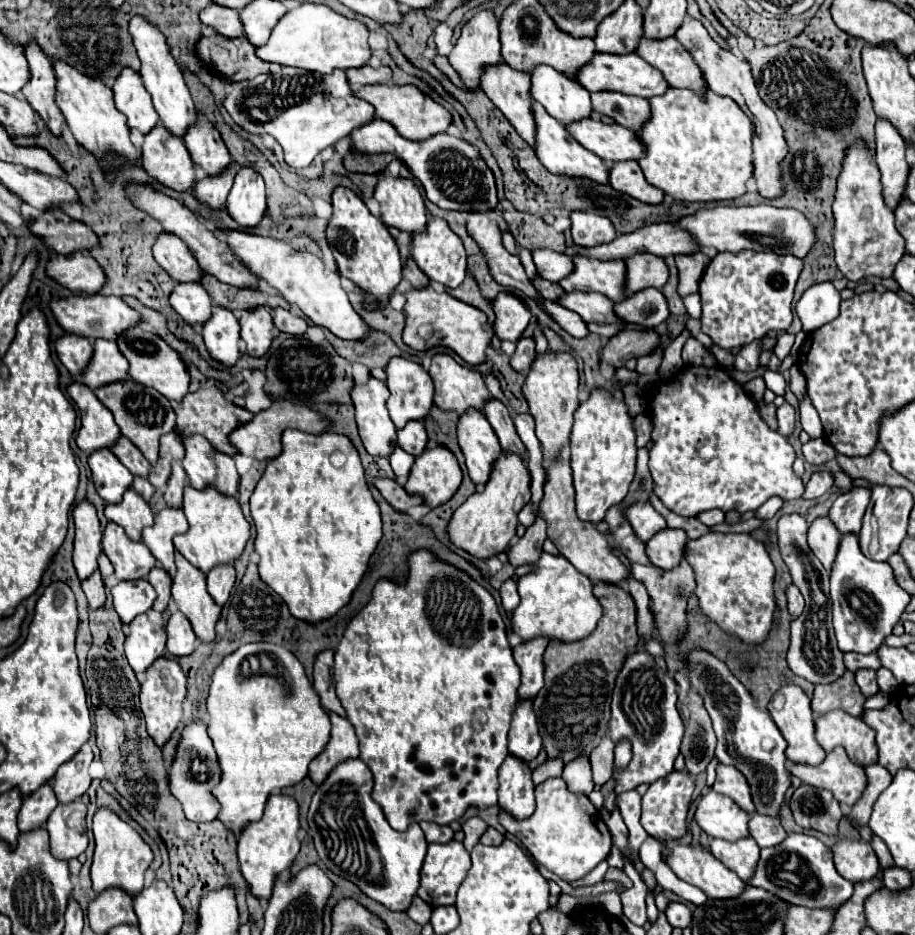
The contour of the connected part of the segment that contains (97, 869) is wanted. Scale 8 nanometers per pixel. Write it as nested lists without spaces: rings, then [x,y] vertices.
[[[99,808],[93,816],[93,834],[95,834],[95,856],[91,864],[91,882],[93,890],[99,894],[111,886],[123,888],[127,894],[135,896],[143,890],[143,874],[153,862],[153,852],[149,844],[139,836],[135,828],[123,822],[111,808]]]

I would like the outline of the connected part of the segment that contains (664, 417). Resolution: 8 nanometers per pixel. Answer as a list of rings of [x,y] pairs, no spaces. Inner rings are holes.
[[[685,366],[675,376],[647,388],[643,396],[647,398],[647,414],[653,414],[649,470],[655,482],[655,494],[675,514],[697,518],[701,512],[715,508],[743,514],[749,510],[755,512],[771,496],[783,500],[801,498],[805,486],[793,472],[793,446],[763,422],[757,402],[747,396],[743,386],[723,366]]]

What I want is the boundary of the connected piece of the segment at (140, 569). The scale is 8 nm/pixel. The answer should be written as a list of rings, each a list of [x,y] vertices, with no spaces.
[[[113,522],[105,528],[103,552],[109,556],[119,580],[147,578],[149,570],[157,564],[151,550],[145,548],[145,542],[129,540],[125,530]]]

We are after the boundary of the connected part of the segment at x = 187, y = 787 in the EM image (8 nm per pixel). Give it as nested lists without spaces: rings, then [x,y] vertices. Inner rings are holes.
[[[197,722],[197,724],[189,724],[183,730],[183,740],[177,748],[177,758],[171,766],[171,792],[173,796],[183,804],[185,816],[191,822],[213,822],[219,814],[219,802],[215,800],[215,796],[209,792],[213,786],[219,784],[221,780],[221,770],[219,770],[219,762],[217,762],[217,754],[213,750],[213,744],[209,740],[207,734],[207,726]]]

